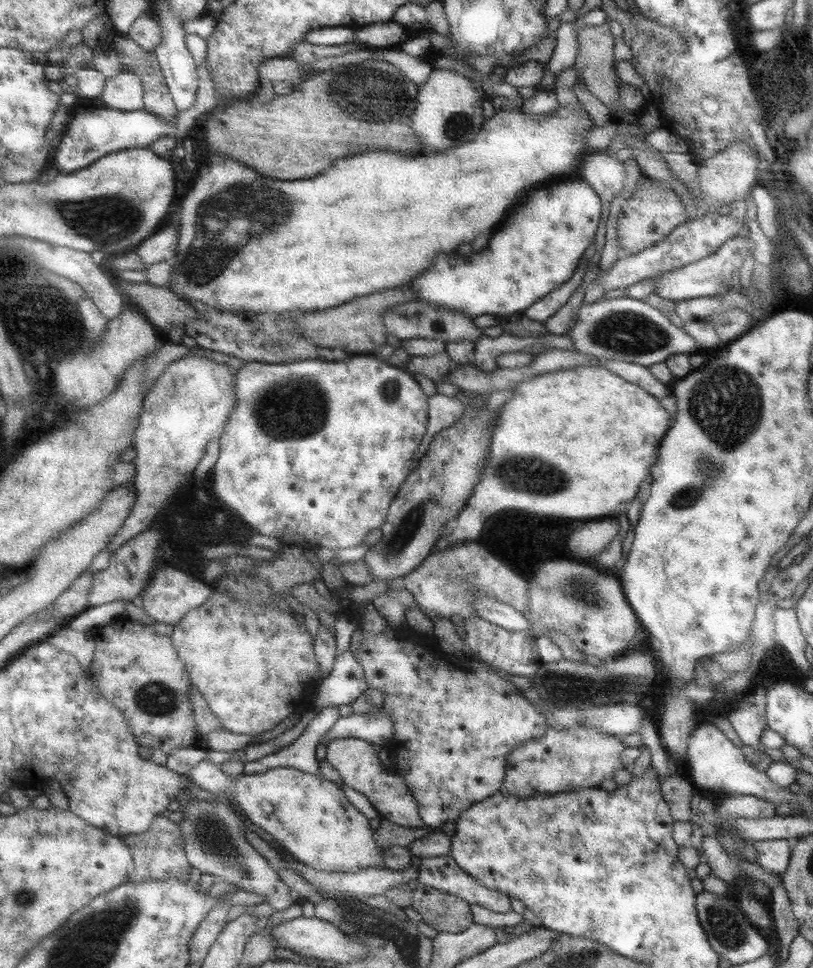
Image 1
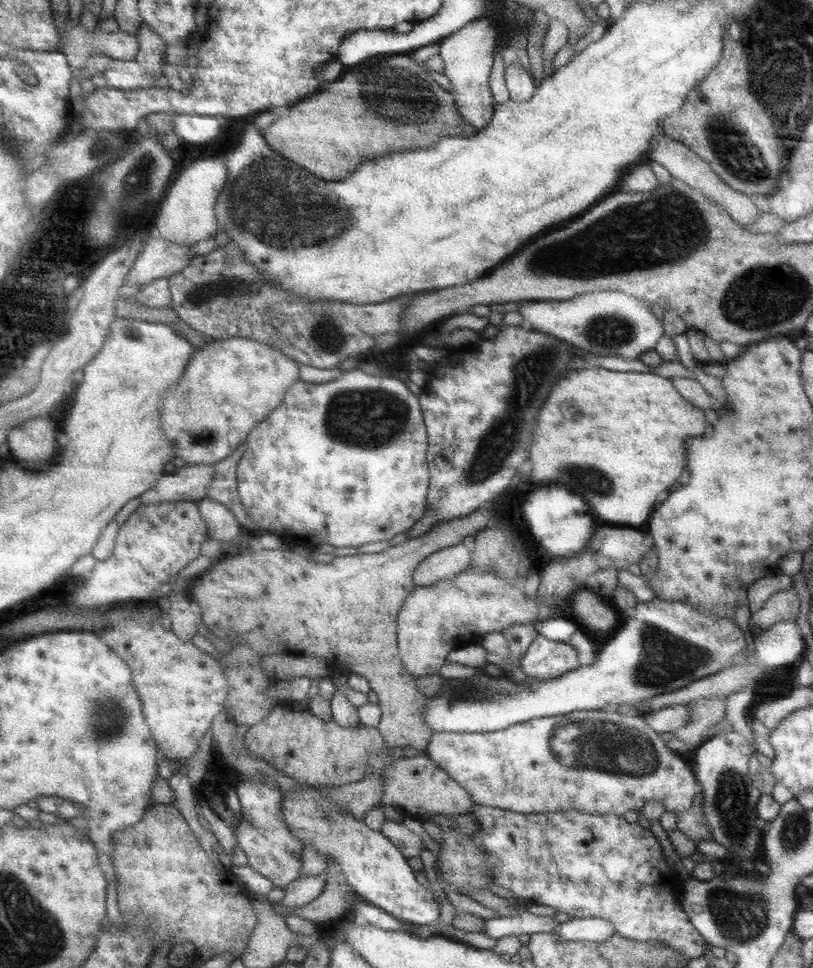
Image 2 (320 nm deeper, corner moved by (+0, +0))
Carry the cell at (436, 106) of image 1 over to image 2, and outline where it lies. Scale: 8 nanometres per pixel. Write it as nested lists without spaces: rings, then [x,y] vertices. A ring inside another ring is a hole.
[[[480,17],[465,24],[454,34],[443,38],[439,43],[439,54],[445,62],[443,72],[452,82],[453,94],[457,111],[466,123],[470,123],[475,131],[482,130],[488,126],[493,117],[495,104],[490,90],[490,70],[494,62],[494,55],[499,44],[498,26],[494,20],[487,17]]]

